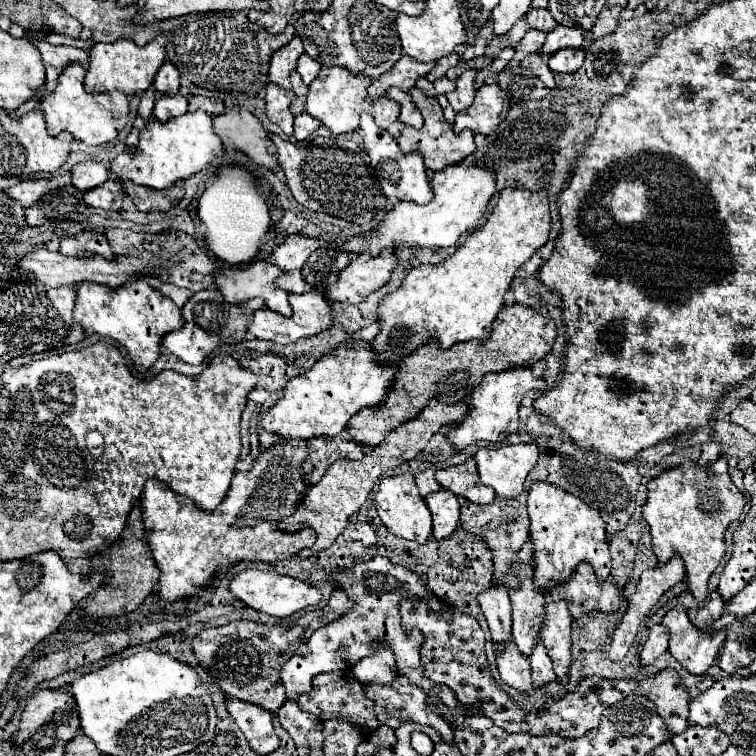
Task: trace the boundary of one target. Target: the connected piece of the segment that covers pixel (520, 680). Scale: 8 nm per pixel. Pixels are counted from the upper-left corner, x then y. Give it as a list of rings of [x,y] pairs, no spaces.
[[[514,641],[508,643],[508,649],[504,651],[504,657],[496,657],[498,671],[502,681],[516,689],[518,693],[526,693],[532,689],[532,677],[530,677],[530,663],[526,657],[520,655]]]

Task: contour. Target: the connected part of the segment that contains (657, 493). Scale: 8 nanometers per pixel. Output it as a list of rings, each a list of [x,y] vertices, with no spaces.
[[[720,457],[716,463],[706,467],[698,467],[696,463],[686,461],[682,467],[664,471],[648,483],[644,519],[650,525],[652,551],[660,563],[666,563],[672,555],[682,557],[688,589],[700,603],[708,597],[710,575],[726,555],[724,531],[742,515],[744,505],[744,495],[732,485],[728,475],[726,457]]]

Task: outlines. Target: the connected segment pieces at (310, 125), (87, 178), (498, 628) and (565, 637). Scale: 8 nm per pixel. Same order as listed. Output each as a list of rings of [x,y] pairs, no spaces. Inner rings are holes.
[[[300,113],[300,115],[294,117],[294,139],[296,139],[298,143],[302,143],[302,141],[304,141],[308,135],[312,135],[318,127],[320,127],[320,123],[318,123],[314,117],[310,117],[308,113]]]
[[[84,161],[84,163],[78,163],[74,169],[72,169],[72,185],[78,189],[78,191],[90,191],[98,185],[102,185],[104,181],[108,181],[108,167],[102,165],[102,163],[96,163],[96,161]]]
[[[490,585],[488,591],[484,591],[480,597],[480,607],[482,613],[488,621],[490,633],[492,633],[492,641],[496,645],[496,651],[504,649],[504,643],[510,639],[510,631],[512,631],[512,605],[510,605],[510,597],[508,593],[498,585]]]
[[[548,601],[546,605],[546,623],[542,627],[542,643],[548,651],[548,657],[554,663],[556,677],[566,683],[572,665],[572,615],[564,601]]]

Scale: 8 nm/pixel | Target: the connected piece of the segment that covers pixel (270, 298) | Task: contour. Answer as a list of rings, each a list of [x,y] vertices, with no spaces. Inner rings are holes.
[[[256,261],[244,269],[222,271],[220,275],[216,275],[216,285],[224,293],[224,299],[232,305],[262,297],[266,301],[266,307],[284,317],[290,317],[292,307],[288,303],[288,291],[274,285],[280,275],[282,271],[276,265],[268,261]]]

